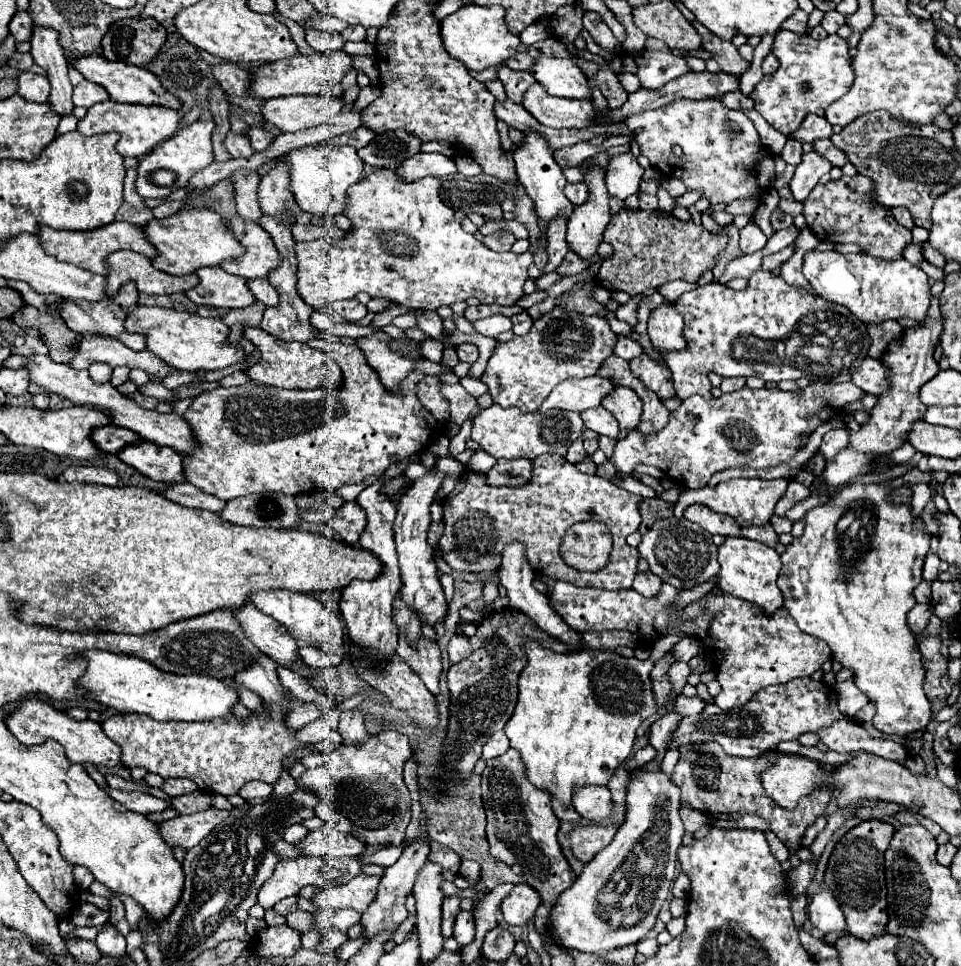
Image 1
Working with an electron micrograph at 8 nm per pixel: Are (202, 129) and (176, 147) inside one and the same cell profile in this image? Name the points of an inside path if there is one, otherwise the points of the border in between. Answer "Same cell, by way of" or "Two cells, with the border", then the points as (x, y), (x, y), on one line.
Same cell, by way of (185, 150), (175, 149)

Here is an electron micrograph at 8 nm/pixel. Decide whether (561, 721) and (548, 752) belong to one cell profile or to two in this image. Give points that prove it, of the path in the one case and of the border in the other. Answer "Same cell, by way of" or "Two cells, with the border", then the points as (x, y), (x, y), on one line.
Same cell, by way of (551, 737)

